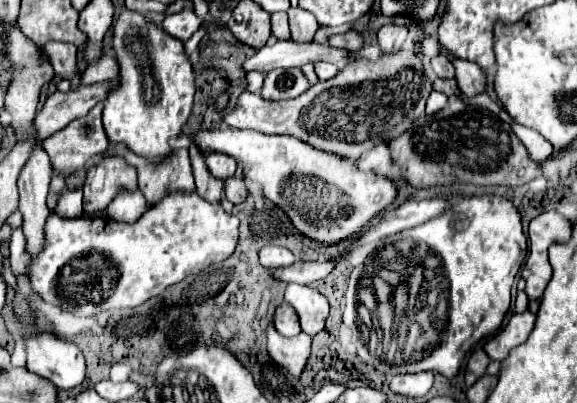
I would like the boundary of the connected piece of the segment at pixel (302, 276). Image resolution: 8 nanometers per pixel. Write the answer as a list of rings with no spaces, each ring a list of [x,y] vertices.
[[[304,260],[288,266],[272,270],[272,276],[284,282],[296,282],[296,284],[312,284],[316,280],[322,280],[330,270],[334,268],[334,262],[330,260]]]

